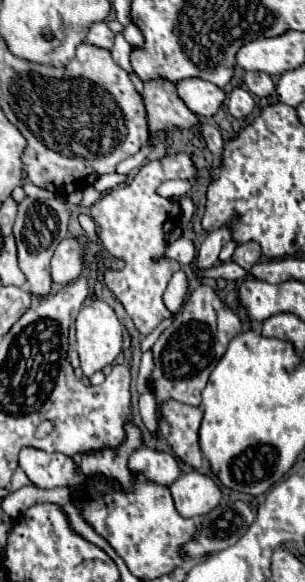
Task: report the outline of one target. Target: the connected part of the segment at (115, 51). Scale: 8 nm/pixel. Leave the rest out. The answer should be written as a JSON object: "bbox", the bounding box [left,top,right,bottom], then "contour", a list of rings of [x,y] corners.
{"bbox":[111,33,133,74],"contour":[[[117,33],[115,35],[114,47],[112,47],[111,55],[114,57],[114,61],[129,74],[133,73],[130,53],[132,53],[132,45],[126,41],[123,33]]]}

